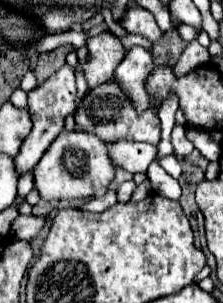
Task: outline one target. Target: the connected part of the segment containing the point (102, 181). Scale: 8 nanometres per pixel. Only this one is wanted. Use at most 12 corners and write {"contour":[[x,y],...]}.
{"contour":[[62,132],[34,166],[44,200],[104,192],[116,166],[102,140]]}

